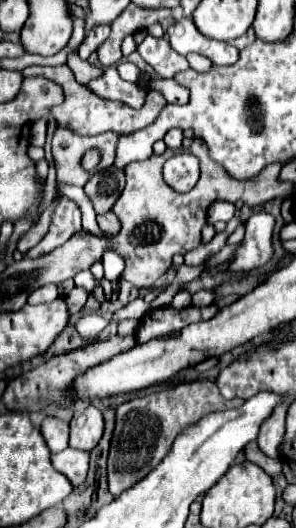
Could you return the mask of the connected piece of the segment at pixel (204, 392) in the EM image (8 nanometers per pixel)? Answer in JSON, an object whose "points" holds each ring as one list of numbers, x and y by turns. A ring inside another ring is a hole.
{"points":[[199,380,191,384,179,384,143,398,135,398,117,408,117,422,109,450,109,492,117,498,127,488,143,480,151,470,155,470,161,460,169,454,175,438,187,428,199,422,211,412,223,412,229,408,239,408,243,400,225,400,219,388,211,380]]}

